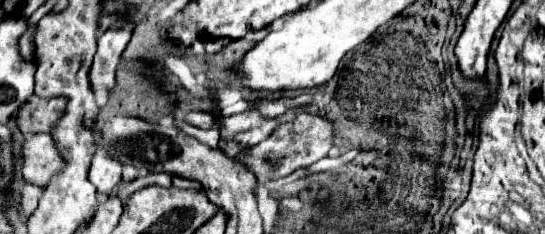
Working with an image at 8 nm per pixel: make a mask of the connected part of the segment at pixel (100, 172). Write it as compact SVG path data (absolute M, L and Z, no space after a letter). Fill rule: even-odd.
M94 155L88 179L100 195L112 195L114 187L122 181L122 163L112 157Z

